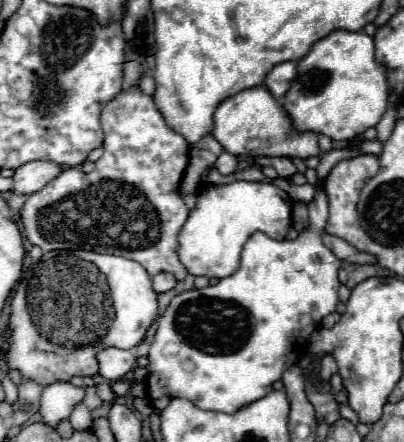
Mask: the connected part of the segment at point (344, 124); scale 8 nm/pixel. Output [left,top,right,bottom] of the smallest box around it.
[279,31,387,141]

